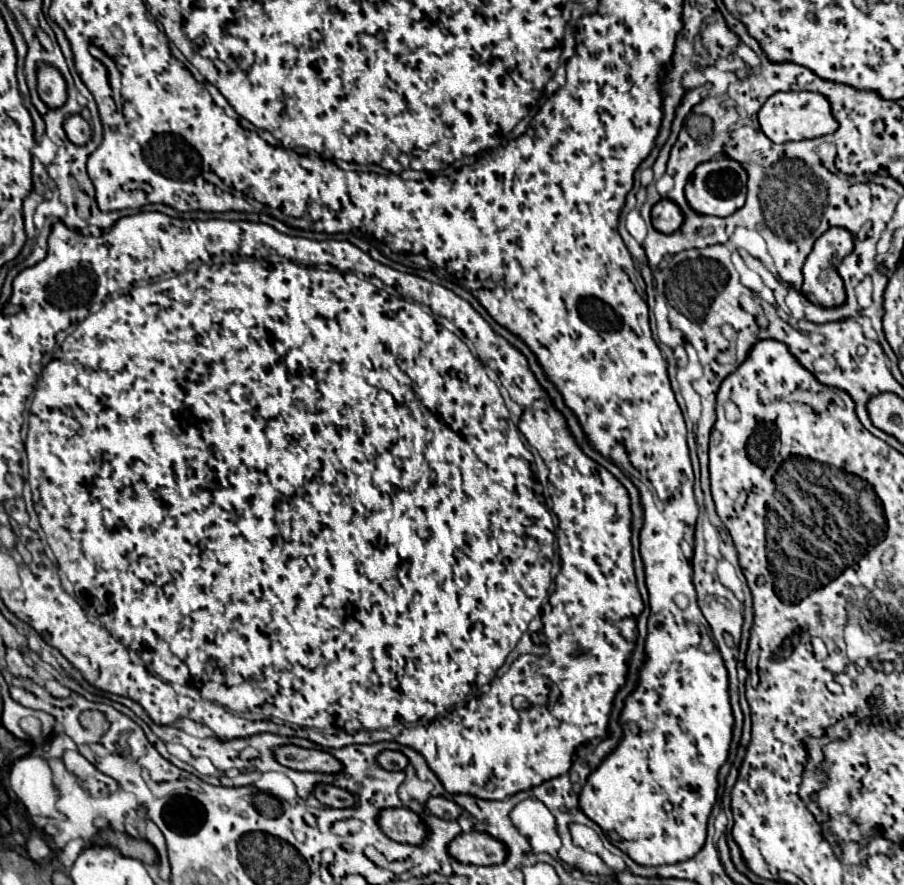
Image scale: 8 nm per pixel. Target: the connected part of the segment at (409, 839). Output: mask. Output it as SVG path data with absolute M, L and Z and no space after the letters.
M399 807L399 809L385 809L379 815L379 825L383 833L399 843L419 845L427 837L427 823L415 811Z

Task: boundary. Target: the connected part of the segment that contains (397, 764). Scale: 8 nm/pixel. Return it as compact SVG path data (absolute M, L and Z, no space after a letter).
M383 751L377 761L387 771L405 771L409 765L409 759L401 751Z

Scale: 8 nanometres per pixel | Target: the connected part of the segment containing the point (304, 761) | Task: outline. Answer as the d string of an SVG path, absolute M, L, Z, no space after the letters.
M285 745L275 749L275 759L295 771L315 771L315 773L339 773L343 771L343 763L325 751L301 749L295 745Z

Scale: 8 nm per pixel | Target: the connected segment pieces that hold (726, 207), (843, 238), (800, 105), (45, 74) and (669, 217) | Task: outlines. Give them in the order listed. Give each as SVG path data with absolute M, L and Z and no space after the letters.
M715 157L701 163L693 171L685 187L685 197L697 213L717 215L717 217L727 217L737 209L741 209L745 203L745 193L747 193L747 171L739 161L731 157Z
M831 227L831 231L825 231L813 245L811 255L807 257L807 263L803 267L803 293L811 299L811 303L823 305L823 307L833 307L845 301L845 293L843 293L843 281L837 275L837 265L855 249L855 241L853 235L843 229L843 227Z
M787 91L787 93L771 95L759 109L759 123L761 123L763 133L773 143L815 139L821 135L835 133L839 127L837 119L831 115L831 101L827 97L823 97L819 93L811 93L811 91Z
M47 63L37 69L37 91L49 107L61 107L67 99L67 85L63 75L59 75L59 71Z
M661 199L651 209L653 227L661 233L675 233L683 225L683 211L679 211L677 203L671 203L669 199Z

